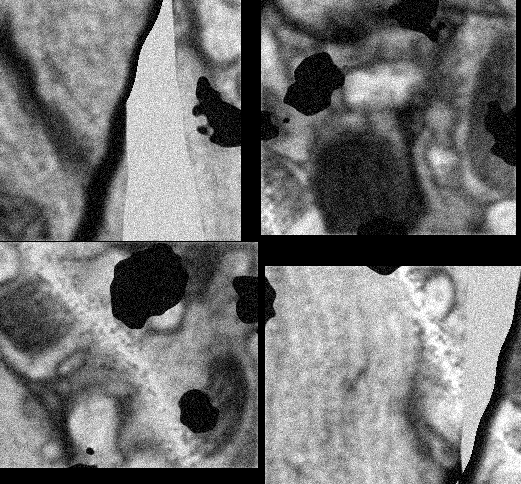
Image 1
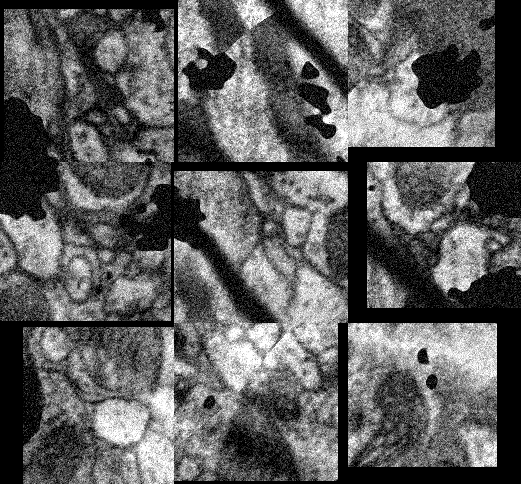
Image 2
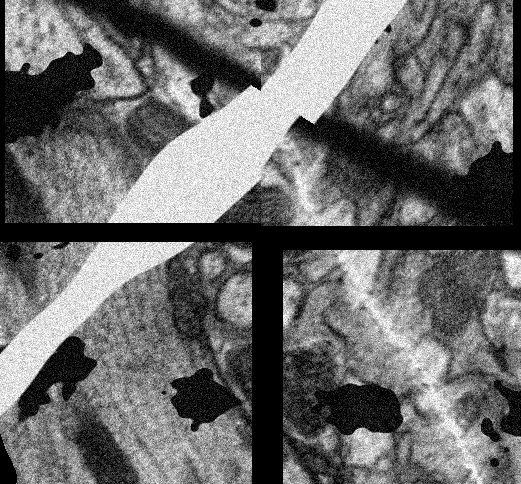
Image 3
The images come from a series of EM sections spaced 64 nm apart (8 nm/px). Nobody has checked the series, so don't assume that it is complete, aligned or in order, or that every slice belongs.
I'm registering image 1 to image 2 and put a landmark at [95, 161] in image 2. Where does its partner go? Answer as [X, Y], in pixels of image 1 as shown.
[445, 420]

